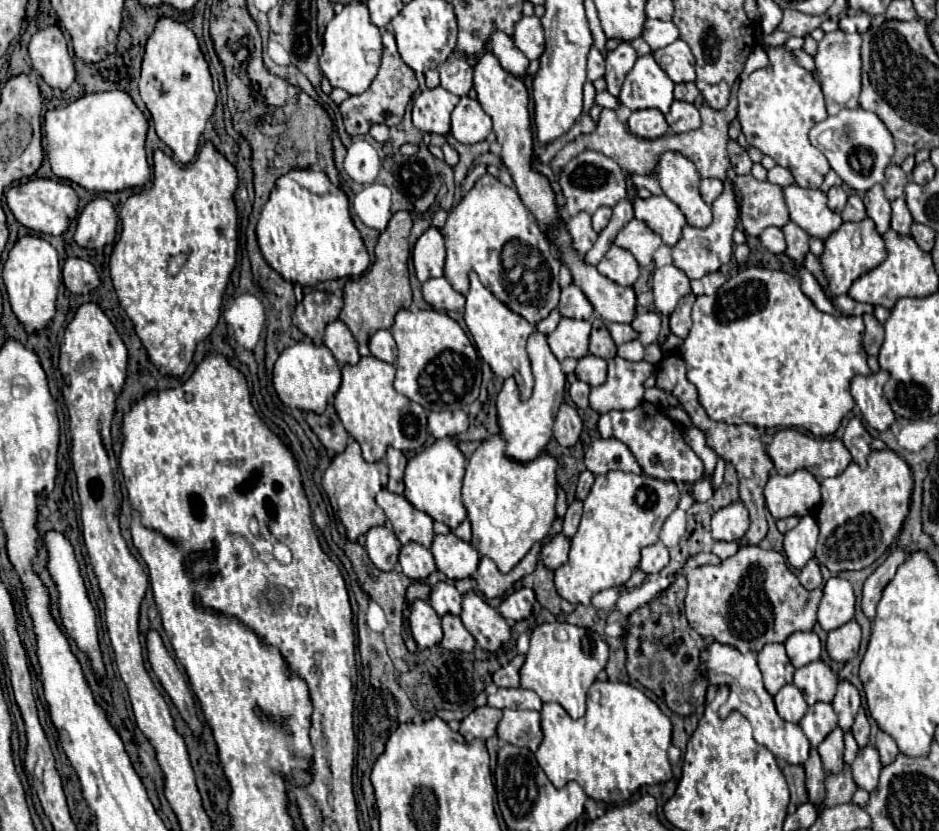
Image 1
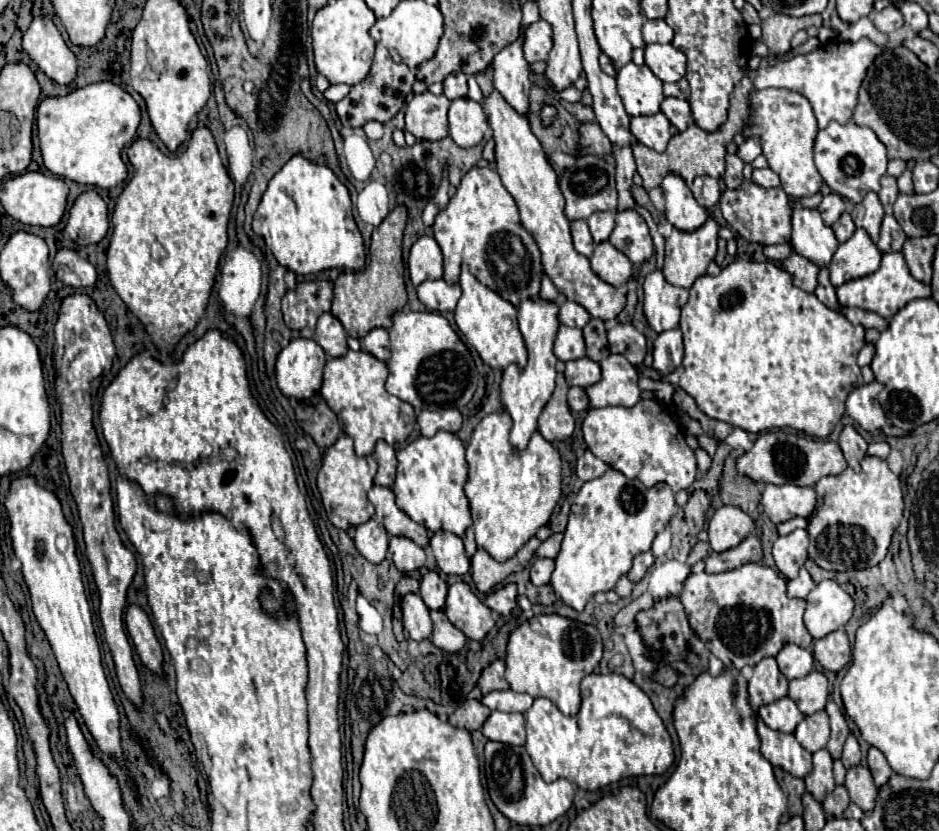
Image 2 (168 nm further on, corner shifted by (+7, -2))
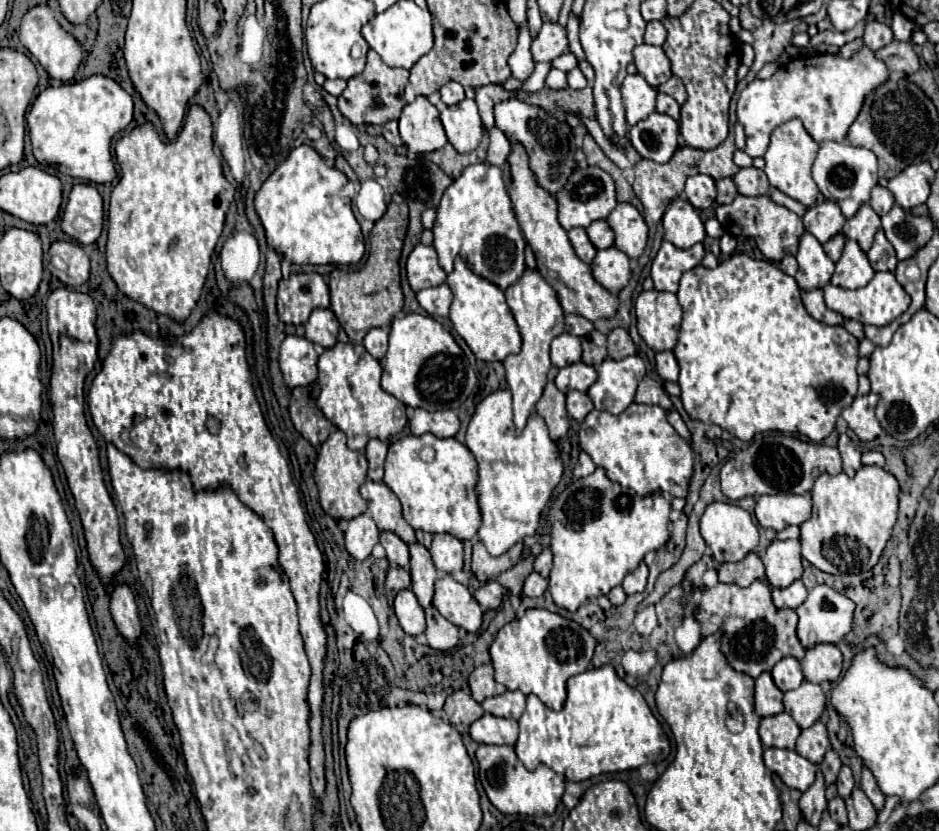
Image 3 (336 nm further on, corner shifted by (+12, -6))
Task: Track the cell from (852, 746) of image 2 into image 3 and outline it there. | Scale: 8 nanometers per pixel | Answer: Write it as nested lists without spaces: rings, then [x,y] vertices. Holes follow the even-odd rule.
[[[842,766],[842,768],[840,768],[836,786],[838,786],[838,796],[840,796],[840,798],[848,798],[848,796],[850,796],[850,792],[852,792],[852,788],[854,788],[854,776],[852,776],[850,766]]]

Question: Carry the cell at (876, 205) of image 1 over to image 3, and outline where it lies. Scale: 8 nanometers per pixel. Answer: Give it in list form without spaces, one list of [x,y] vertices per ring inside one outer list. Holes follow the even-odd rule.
[[[862,204],[860,210],[846,220],[844,236],[856,240],[864,252],[870,250],[876,230],[880,228],[880,216],[872,210],[870,204]]]

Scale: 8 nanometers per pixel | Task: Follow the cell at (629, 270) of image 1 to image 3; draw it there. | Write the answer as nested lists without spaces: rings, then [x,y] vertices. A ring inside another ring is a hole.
[[[614,246],[598,250],[590,268],[594,280],[612,294],[618,294],[630,280],[630,260]]]

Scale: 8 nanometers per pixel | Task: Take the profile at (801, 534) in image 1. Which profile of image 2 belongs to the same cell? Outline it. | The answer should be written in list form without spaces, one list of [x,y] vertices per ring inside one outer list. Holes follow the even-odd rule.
[[[795,530],[789,536],[779,536],[777,542],[773,544],[773,558],[779,568],[779,572],[793,580],[799,572],[799,568],[807,560],[807,546],[809,546],[809,536],[807,530]]]

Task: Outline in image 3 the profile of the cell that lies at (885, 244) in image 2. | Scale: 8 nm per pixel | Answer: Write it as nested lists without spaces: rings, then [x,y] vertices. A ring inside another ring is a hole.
[[[882,228],[874,236],[874,244],[868,250],[868,260],[874,270],[888,270],[888,272],[896,270],[896,264],[898,264],[896,252],[894,252],[892,244],[888,242],[888,238],[884,236]]]

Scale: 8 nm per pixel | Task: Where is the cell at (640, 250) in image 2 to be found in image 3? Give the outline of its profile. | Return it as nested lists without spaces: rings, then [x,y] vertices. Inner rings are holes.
[[[624,202],[610,212],[606,222],[616,234],[614,246],[622,250],[630,260],[636,260],[644,252],[648,238],[648,228],[642,214],[632,204]]]

